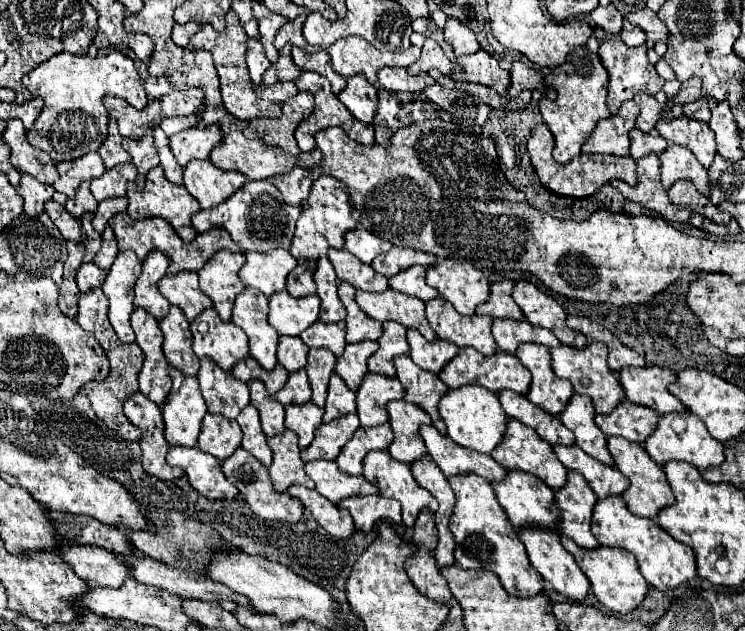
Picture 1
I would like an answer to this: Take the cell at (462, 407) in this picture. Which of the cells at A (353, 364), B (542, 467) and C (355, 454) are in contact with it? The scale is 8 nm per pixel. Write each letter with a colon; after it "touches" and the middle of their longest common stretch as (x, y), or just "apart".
A: apart
B: touches (502, 438)
C: apart

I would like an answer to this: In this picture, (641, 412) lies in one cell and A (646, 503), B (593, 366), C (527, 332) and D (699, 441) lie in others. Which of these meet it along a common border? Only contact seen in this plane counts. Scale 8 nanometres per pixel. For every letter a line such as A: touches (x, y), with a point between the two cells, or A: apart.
A: touches (625, 439)
B: touches (612, 410)
C: apart
D: touches (653, 431)

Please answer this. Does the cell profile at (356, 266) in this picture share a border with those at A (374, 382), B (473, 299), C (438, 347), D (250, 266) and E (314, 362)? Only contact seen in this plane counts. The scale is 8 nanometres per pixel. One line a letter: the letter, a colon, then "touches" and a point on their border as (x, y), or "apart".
A: apart
B: apart
C: apart
D: apart
E: apart

